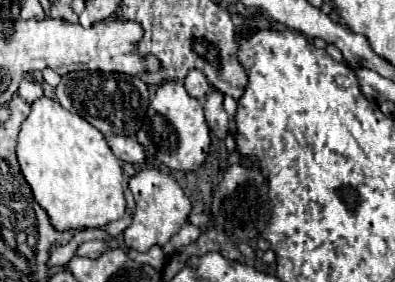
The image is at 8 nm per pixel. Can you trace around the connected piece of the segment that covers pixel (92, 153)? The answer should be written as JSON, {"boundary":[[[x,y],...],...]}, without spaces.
{"boundary":[[[40,97],[32,103],[30,115],[24,119],[18,135],[16,155],[20,161],[20,169],[28,185],[32,187],[34,199],[40,203],[40,207],[46,209],[56,229],[96,229],[124,215],[124,173],[118,157],[112,153],[106,137],[96,127],[92,127],[80,115],[74,115],[68,109],[64,109],[58,101]]]}

